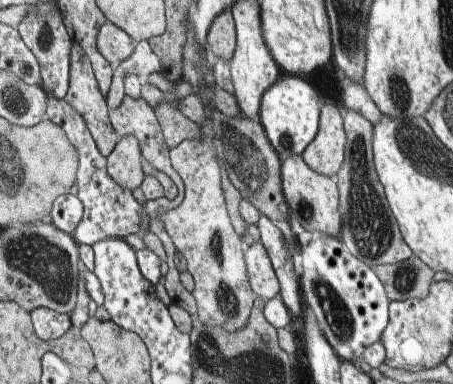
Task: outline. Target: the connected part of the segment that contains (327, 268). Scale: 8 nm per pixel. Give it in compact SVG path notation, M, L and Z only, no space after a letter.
M315 234L309 245L302 247L303 273L300 276L300 290L306 305L313 311L327 342L342 362L355 362L375 343L382 340L387 325L387 305L389 295L386 293L385 283L373 273L373 268L362 262L357 255L353 255L339 238L324 234Z

